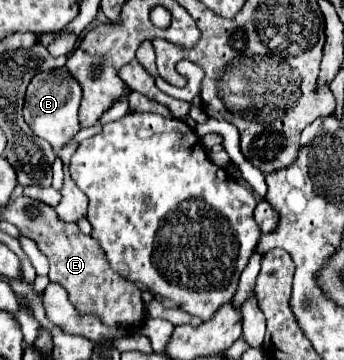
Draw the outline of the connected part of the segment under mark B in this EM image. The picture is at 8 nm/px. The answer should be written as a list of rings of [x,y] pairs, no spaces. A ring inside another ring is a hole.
[[[55,68],[49,72],[39,72],[25,96],[23,116],[29,128],[43,140],[47,140],[55,150],[63,148],[77,132],[79,132],[79,120],[77,120],[77,108],[81,102],[81,88],[79,84],[69,76],[65,68]]]

